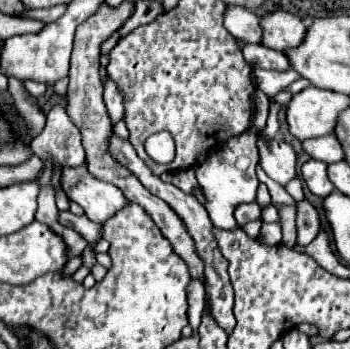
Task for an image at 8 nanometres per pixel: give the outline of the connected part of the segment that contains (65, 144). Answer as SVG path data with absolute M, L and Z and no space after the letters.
M62 100L58 106L50 110L46 116L44 130L32 140L30 148L34 154L40 156L40 160L46 160L48 166L38 180L38 184L52 186L52 166L54 162L60 162L62 166L80 166L84 162L84 148L80 144L80 132L72 124L72 120L66 114L66 102Z

